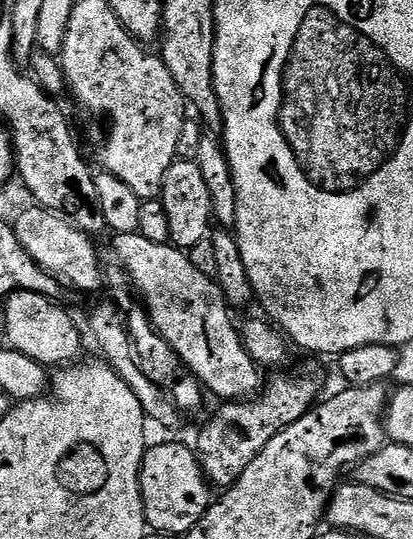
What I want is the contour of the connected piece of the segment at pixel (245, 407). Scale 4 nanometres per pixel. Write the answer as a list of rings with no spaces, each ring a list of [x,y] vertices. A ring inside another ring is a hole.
[[[281,374],[270,375],[273,377],[270,380],[268,377],[264,381],[263,387],[256,393],[255,398],[248,402],[222,403],[220,405],[221,409],[202,426],[201,433],[197,436],[197,444],[195,443],[195,451],[197,460],[205,472],[205,479],[214,489],[224,490],[229,488],[237,481],[239,474],[243,474],[243,470],[247,470],[247,466],[259,454],[259,450],[263,450],[263,446],[267,446],[267,442],[271,442],[271,438],[275,438],[275,434],[279,434],[284,428],[291,426],[291,422],[299,422],[299,418],[303,418],[303,414],[309,411],[318,401],[317,384],[309,375],[277,375]]]

